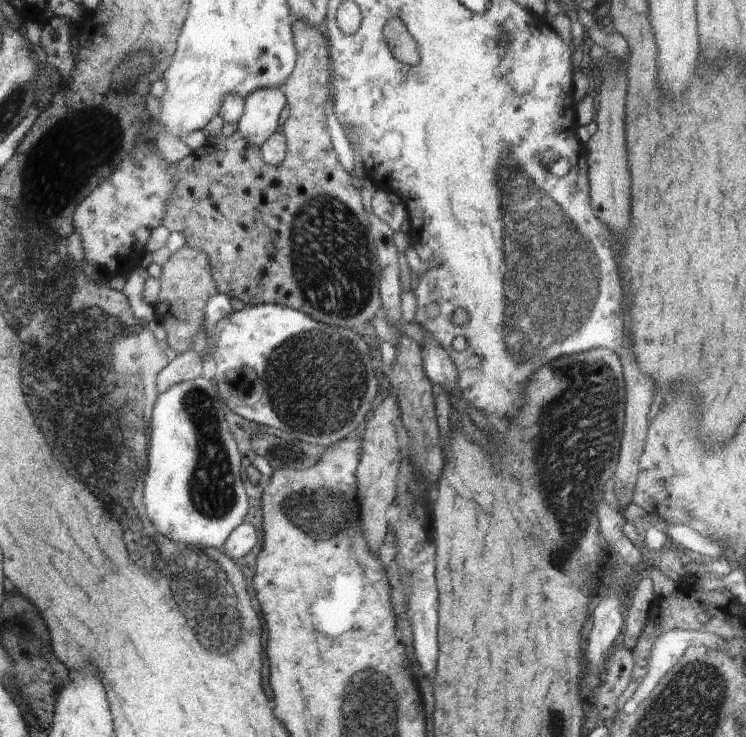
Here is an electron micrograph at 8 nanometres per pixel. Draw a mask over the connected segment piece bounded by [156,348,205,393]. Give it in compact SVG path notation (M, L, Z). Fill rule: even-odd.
M192 348L178 353L156 377L156 386L159 393L168 390L172 385L189 381L202 376L202 364L205 357L200 356Z

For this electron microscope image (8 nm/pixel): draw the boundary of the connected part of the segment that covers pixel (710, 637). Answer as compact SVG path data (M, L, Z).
M674 628L660 635L654 641L646 676L623 706L626 714L632 714L638 708L638 704L646 700L646 696L650 696L650 692L656 688L662 676L672 666L676 666L678 658L682 658L690 645L700 645L717 651L724 651L727 648L726 640L711 632Z

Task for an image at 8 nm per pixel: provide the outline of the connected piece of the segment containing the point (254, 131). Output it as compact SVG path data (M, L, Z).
M283 88L258 89L245 98L245 109L237 131L250 144L260 148L280 126L280 112L287 100Z

